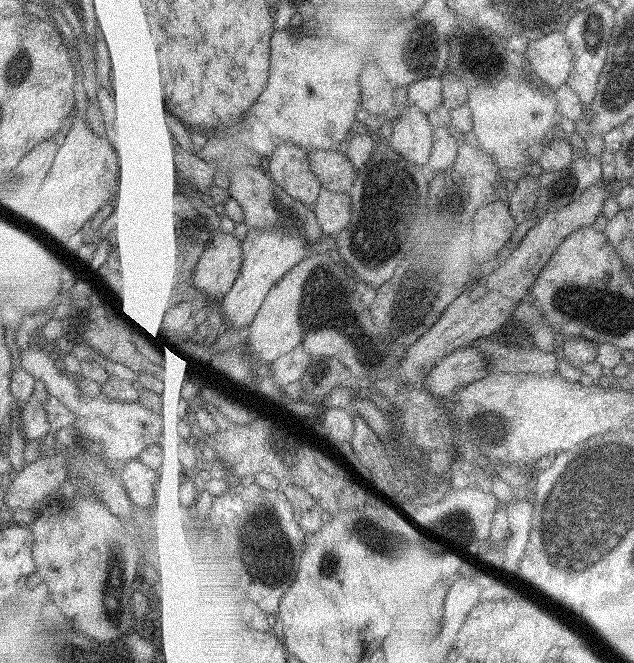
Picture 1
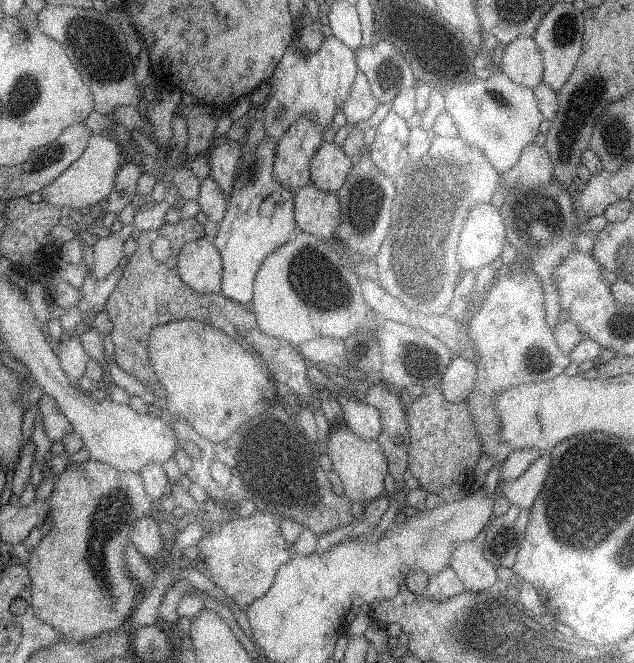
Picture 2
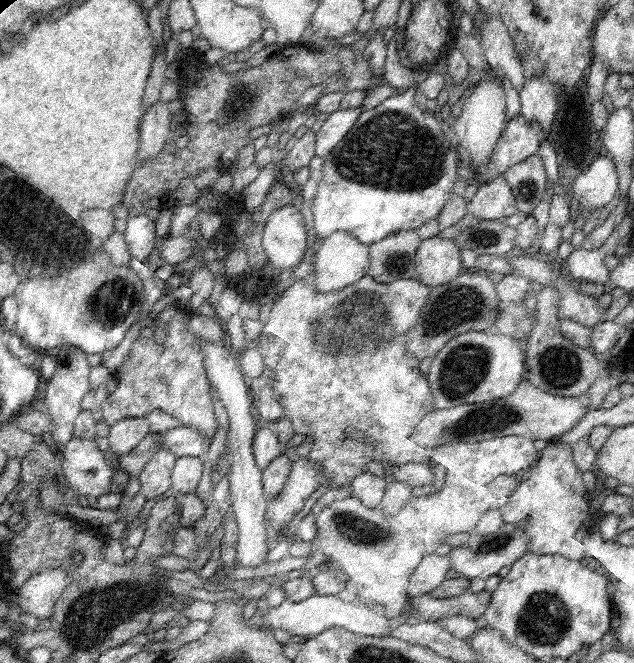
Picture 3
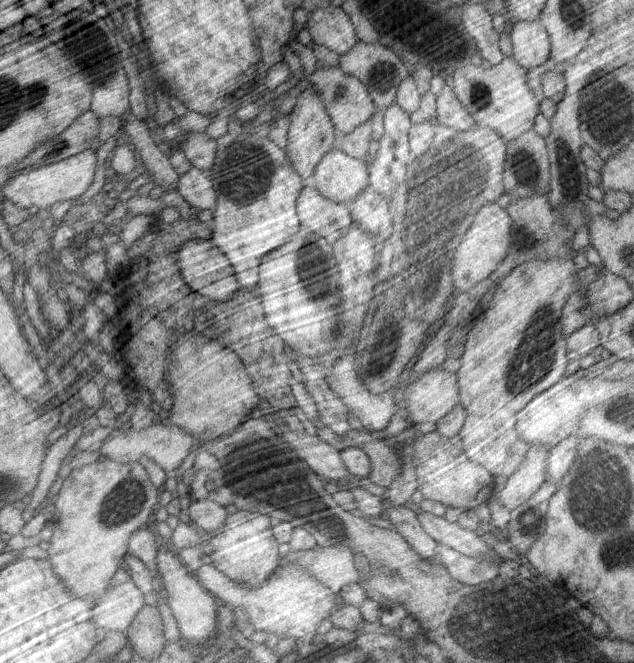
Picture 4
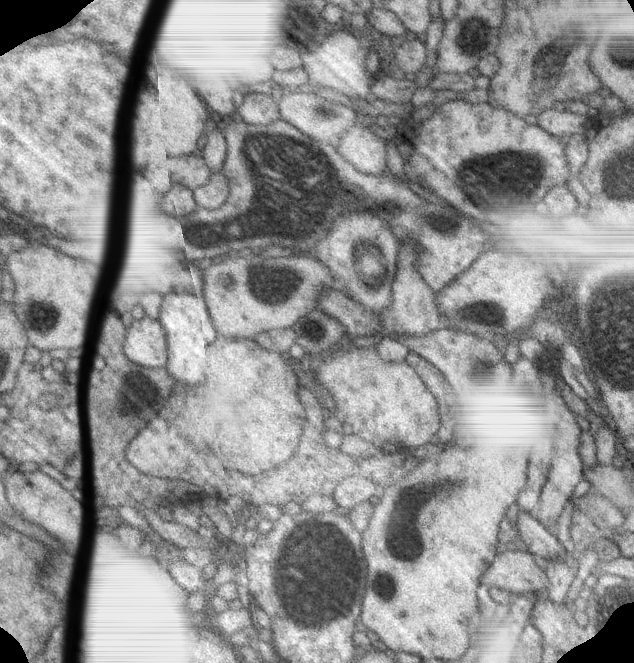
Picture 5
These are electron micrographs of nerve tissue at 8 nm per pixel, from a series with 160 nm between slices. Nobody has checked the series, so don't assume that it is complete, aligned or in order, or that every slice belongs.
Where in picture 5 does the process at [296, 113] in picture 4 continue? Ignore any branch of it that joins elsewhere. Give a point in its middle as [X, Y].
[174, 233]

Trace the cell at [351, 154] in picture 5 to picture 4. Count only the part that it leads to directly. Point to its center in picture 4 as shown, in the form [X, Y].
[480, 253]

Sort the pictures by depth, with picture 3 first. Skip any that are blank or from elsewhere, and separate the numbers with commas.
3, 4, 2, 1, 5

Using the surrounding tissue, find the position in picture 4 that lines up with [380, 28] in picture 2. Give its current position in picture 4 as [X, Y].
[378, 26]

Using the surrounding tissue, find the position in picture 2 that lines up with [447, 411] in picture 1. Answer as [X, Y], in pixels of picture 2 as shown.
[463, 408]

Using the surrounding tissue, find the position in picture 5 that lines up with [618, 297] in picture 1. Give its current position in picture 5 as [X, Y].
[534, 154]

